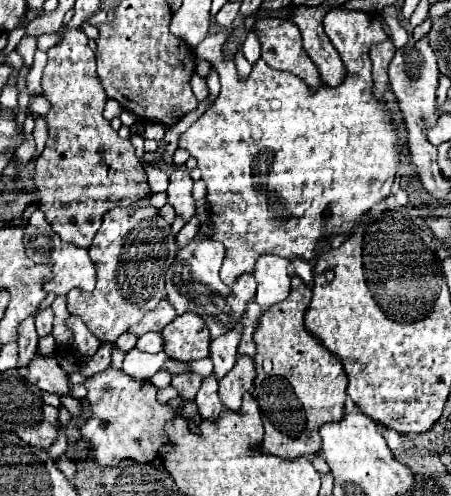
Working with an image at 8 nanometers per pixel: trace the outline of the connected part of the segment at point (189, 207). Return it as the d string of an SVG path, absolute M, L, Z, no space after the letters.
M183 166L173 168L173 172L169 176L169 188L167 188L169 198L167 200L169 200L169 204L173 204L175 212L185 218L185 222L195 212L195 200L191 198L191 188L193 188L193 180L191 180L187 168L183 168Z

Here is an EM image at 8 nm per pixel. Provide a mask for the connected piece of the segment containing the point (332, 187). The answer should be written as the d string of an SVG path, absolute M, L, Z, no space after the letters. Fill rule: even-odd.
M331 8L323 18L323 26L339 52L347 74L339 86L321 84L317 90L311 90L305 80L289 72L273 72L263 60L257 60L249 78L241 80L233 60L225 60L221 54L227 32L209 34L197 46L197 54L215 64L221 78L221 92L215 104L179 136L179 148L189 150L203 172L209 216L215 226L211 238L227 248L221 266L221 280L225 284L233 284L237 276L253 272L257 256L265 252L283 258L317 258L315 244L321 238L337 234L343 222L355 222L391 192L399 170L401 136L387 102L373 94L369 60L369 48L387 40L383 24L363 10ZM323 212L329 212L327 220L323 218Z

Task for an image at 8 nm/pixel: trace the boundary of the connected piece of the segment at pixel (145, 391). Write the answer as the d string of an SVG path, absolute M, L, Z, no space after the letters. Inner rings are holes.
M113 366L87 378L83 386L87 388L85 402L91 416L81 426L81 434L93 444L93 458L101 466L117 466L125 458L151 462L157 456L159 446L167 442L163 424L175 416L175 410L169 404L155 398L157 388L149 384L149 380L135 380Z

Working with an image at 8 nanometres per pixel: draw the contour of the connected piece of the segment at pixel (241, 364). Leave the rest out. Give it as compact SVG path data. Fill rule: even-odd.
M239 354L233 370L227 372L219 380L219 398L221 398L223 406L237 412L239 406L241 406L241 396L243 396L243 392L247 392L251 388L253 378L255 378L253 358L245 356L245 354Z

